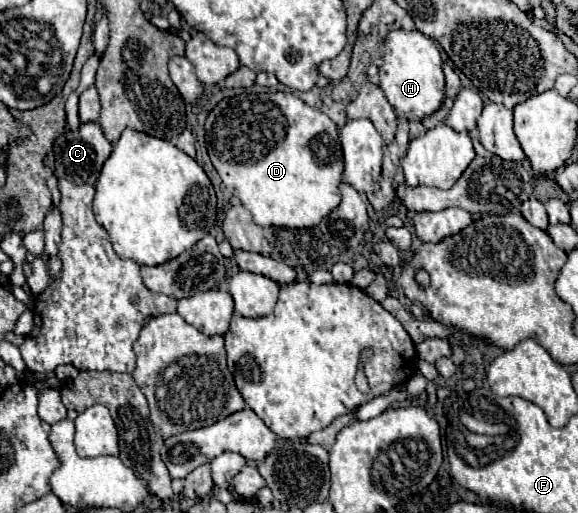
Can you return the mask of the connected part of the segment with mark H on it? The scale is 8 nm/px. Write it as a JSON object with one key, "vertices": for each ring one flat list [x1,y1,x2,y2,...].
{"vertices":[[392,29,384,39,384,57,380,67,380,89,384,91,390,105,398,115,412,117,420,121,422,117,434,113,444,99,444,73,442,57,436,43,420,31]]}

